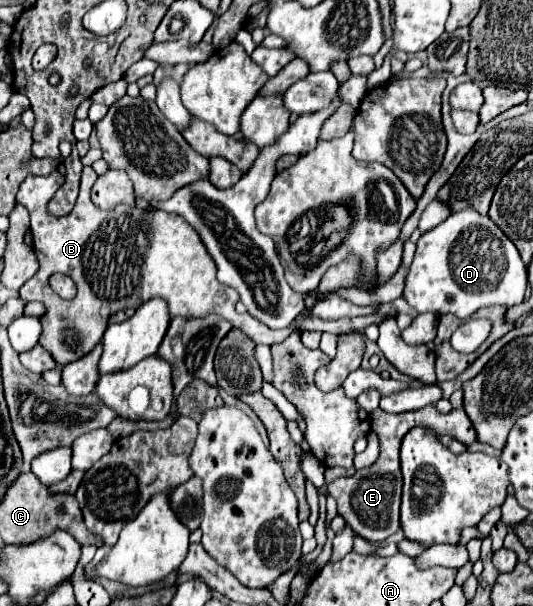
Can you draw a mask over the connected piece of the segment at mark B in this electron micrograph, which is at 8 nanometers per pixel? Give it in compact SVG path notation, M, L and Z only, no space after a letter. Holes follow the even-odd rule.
M91 166L83 168L81 174L81 190L75 202L75 208L67 216L51 216L47 212L47 204L53 194L61 188L63 176L55 170L49 176L27 176L17 192L17 202L23 204L31 214L31 236L33 250L39 258L37 274L23 284L19 290L23 300L39 300L47 306L47 314L41 318L43 338L39 344L47 348L53 358L65 366L95 348L95 344L103 338L107 328L107 318L113 312L125 308L137 308L147 302L151 296L163 296L169 304L171 316L183 314L185 318L199 318L203 314L223 314L233 322L235 328L251 332L251 338L257 344L273 346L283 342L295 328L299 332L319 330L331 334L343 332L363 332L367 326L379 326L388 315L373 314L359 318L341 318L341 320L321 320L317 316L301 316L289 328L283 330L267 330L267 326L259 326L249 316L241 316L235 312L237 294L229 286L217 280L217 266L207 254L205 244L199 234L187 224L181 216L161 212L161 210L139 210L127 204L115 206L113 212L105 212L93 206L89 200L91 192ZM143 216L143 222L141 222ZM99 228L101 228L101 244L99 244ZM55 272L63 272L71 276L77 284L77 296L73 300L59 298L53 290L49 290L49 276ZM251 320L251 324L247 324Z

